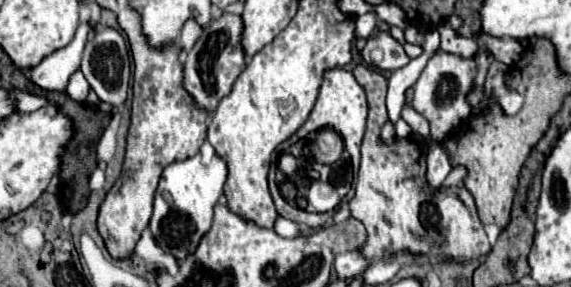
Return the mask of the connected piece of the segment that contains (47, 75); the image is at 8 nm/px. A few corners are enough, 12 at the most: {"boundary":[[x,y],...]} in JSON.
{"boundary":[[90,23],[28,71],[42,89],[64,91],[80,67]]}

